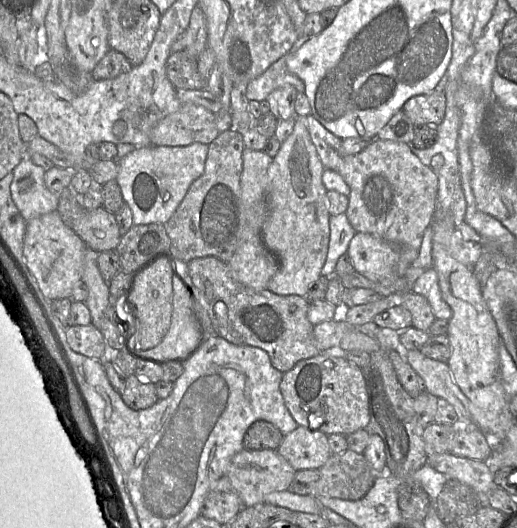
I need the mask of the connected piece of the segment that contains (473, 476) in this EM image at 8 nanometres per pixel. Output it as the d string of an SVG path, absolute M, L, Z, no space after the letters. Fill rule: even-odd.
M448 452L429 454L427 464L444 473L447 480L456 478L481 495L486 495L497 486L493 479L493 470L484 461L459 457Z

